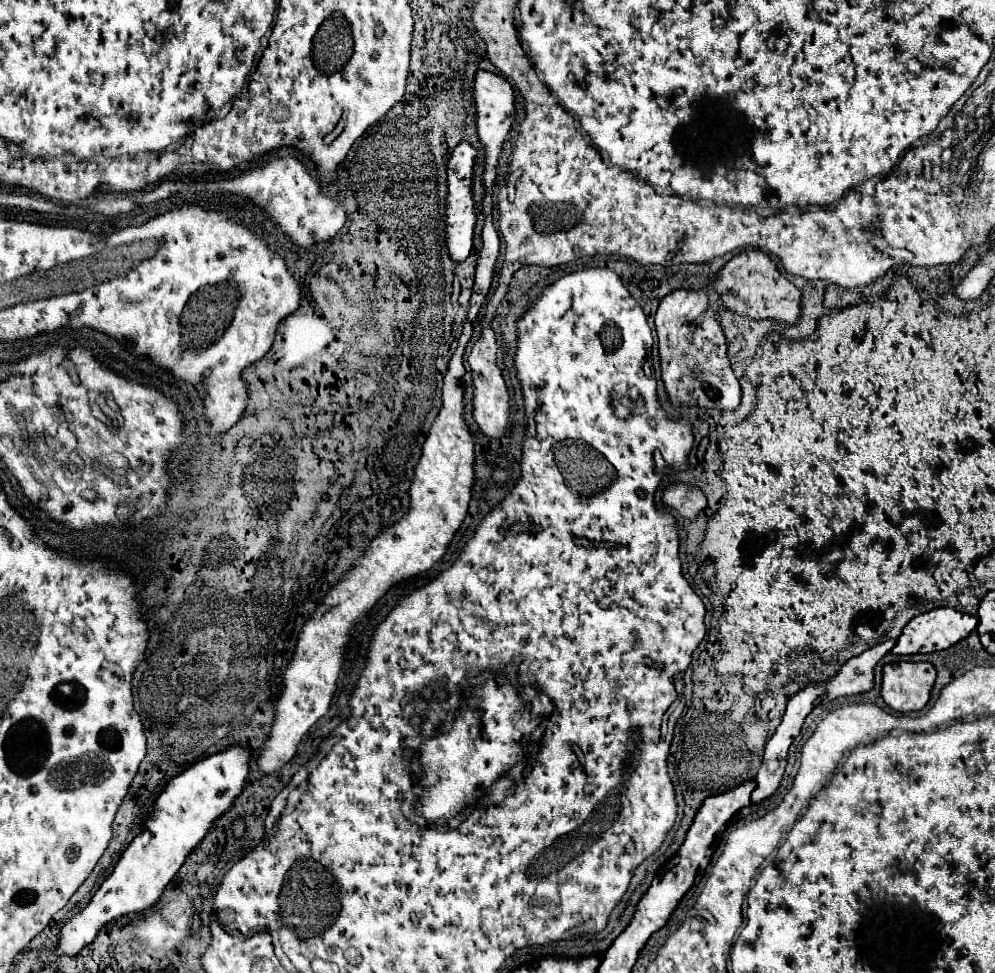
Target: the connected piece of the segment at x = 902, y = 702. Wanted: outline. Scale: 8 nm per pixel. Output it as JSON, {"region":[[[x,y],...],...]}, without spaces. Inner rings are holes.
{"region":[[[897,662],[883,666],[881,698],[897,712],[921,710],[935,684],[931,662]]]}

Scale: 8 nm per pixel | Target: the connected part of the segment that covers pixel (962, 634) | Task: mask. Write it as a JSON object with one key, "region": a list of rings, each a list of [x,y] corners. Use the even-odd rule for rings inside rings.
{"region":[[[933,608],[925,614],[915,616],[901,632],[901,636],[897,638],[895,648],[891,650],[893,654],[929,654],[929,652],[937,652],[937,650],[945,650],[953,644],[957,644],[959,640],[967,638],[973,630],[977,628],[977,618],[965,612],[959,612],[955,608]]]}

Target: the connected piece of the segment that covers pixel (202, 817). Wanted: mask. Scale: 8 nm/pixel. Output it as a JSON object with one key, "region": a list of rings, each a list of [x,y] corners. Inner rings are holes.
{"region":[[[233,744],[223,752],[199,760],[197,764],[169,780],[165,790],[155,800],[143,832],[121,854],[111,876],[101,884],[91,902],[61,928],[61,954],[79,954],[83,946],[95,940],[103,924],[131,912],[147,910],[159,900],[165,886],[179,872],[187,856],[203,842],[217,818],[221,818],[243,792],[251,772],[249,760],[249,748]]]}

